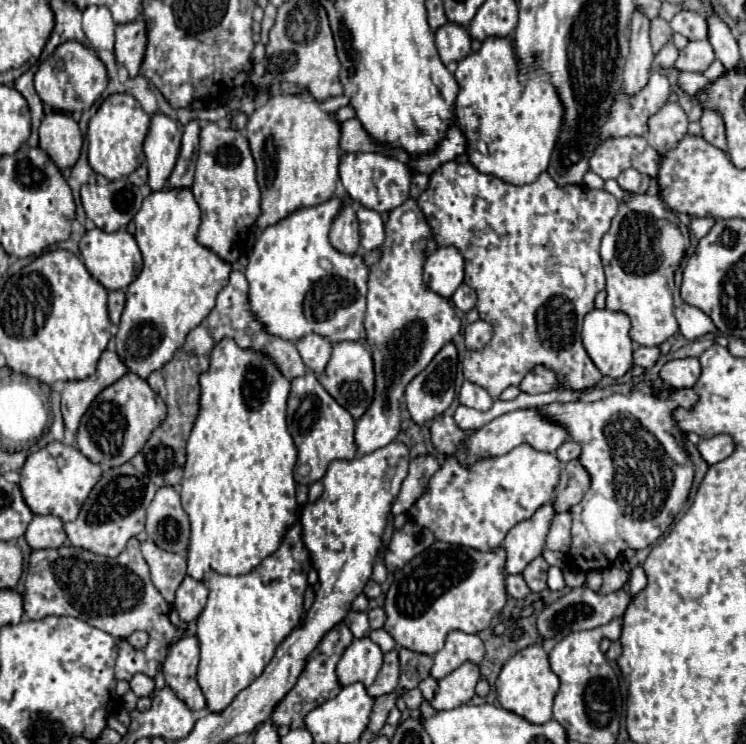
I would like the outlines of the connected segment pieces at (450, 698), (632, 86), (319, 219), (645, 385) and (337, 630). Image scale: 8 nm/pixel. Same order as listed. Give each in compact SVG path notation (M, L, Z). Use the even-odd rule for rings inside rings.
M464 662L460 668L456 668L452 674L448 674L438 682L438 692L432 700L432 706L436 710L450 710L470 702L476 696L474 688L478 680L480 680L480 666Z
M636 8L634 16L632 16L630 52L628 52L628 60L624 66L624 92L626 94L640 92L648 82L648 74L652 68L652 60L654 60L648 30L650 30L648 16L644 16Z
M330 198L322 204L308 206L294 210L284 220L280 220L274 226L268 226L260 232L252 254L248 256L248 268L246 278L250 282L250 308L256 314L256 318L266 326L266 330L274 336L280 336L284 340L298 340L308 332L318 332L330 342L342 342L342 340L362 340L366 336L364 332L364 310L366 310L366 292L368 292L368 268L364 266L364 258L360 254L344 256L332 248L328 242L328 232L332 226L332 220L342 208L342 198ZM328 258L332 264L332 270L326 272L320 268L318 260Z
M660 378L640 380L628 396L612 394L592 404L578 400L542 408L548 418L564 424L570 438L582 446L580 462L592 478L592 486L580 504L570 508L572 544L566 554L574 566L578 558L590 562L576 566L584 572L610 568L624 550L640 550L656 542L664 534L658 518L662 514L678 514L688 500L694 468L680 442L682 432L670 412L676 406L690 408L698 396L694 390L682 388L674 390L668 400L660 400L652 394L654 388L670 390Z
M344 622L336 624L332 630L328 630L324 634L324 638L320 640L320 644L312 650L312 654L306 660L306 666L302 670L302 674L298 676L298 682L294 684L292 692L288 692L288 696L284 696L284 700L280 700L280 704L276 704L276 708L272 710L270 722L276 728L304 728L304 716L324 704L324 700L330 700L332 696L336 696L340 692L340 682L336 680L336 664L342 658L344 650L350 646L350 642L354 640L352 632L348 630L348 626Z

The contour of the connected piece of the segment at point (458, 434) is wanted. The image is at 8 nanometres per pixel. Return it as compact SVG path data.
M438 416L432 420L432 424L429 426L430 440L434 444L434 448L438 450L438 453L444 456L452 454L466 438L468 438L468 432L462 430L452 416Z

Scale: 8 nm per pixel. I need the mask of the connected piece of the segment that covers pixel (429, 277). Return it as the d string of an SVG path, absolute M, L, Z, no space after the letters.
M438 248L434 254L428 256L424 264L424 282L426 286L444 296L450 298L454 290L464 280L464 258L460 256L458 248Z

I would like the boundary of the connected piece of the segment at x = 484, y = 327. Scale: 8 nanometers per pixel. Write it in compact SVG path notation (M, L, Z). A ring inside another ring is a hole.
M478 320L478 322L474 322L474 324L470 324L466 328L464 336L466 336L466 346L470 350L480 350L492 338L492 326L488 322L484 322L484 320Z

